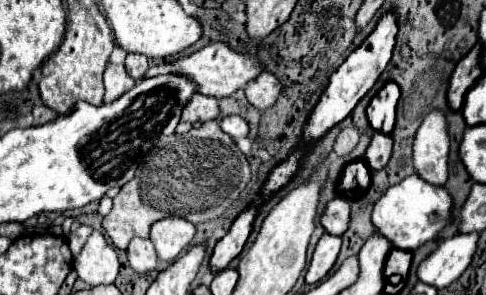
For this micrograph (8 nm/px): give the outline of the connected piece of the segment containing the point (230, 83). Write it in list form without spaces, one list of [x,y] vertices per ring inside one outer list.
[[[214,42],[204,46],[202,50],[194,52],[192,56],[180,58],[174,64],[164,64],[164,66],[152,66],[146,76],[158,76],[158,74],[168,74],[168,72],[176,72],[176,74],[184,74],[190,76],[196,84],[198,84],[198,92],[204,96],[214,96],[214,98],[226,98],[232,96],[236,90],[246,88],[246,84],[254,78],[258,78],[258,74],[264,72],[264,64],[258,58],[252,58],[248,54],[236,52],[234,48],[230,48],[230,44],[226,42]]]

